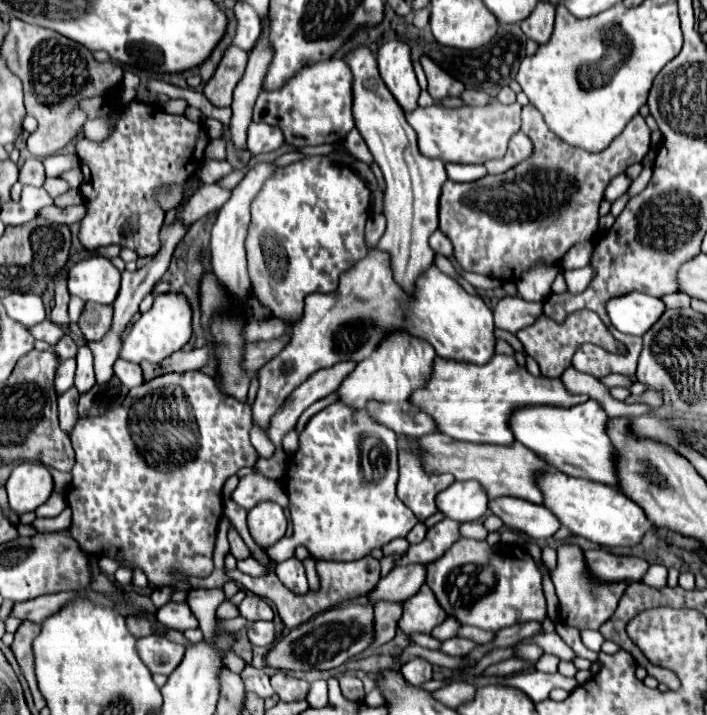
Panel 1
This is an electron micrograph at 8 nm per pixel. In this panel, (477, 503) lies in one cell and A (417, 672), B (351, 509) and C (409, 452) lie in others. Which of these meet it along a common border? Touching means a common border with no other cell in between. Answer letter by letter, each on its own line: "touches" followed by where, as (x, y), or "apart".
A: apart
B: apart
C: touches (440, 492)

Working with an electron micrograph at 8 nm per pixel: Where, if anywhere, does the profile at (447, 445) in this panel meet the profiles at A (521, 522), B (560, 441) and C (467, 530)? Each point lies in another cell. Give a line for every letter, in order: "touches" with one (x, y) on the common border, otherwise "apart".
A: touches (517, 498)
B: touches (534, 452)
C: apart

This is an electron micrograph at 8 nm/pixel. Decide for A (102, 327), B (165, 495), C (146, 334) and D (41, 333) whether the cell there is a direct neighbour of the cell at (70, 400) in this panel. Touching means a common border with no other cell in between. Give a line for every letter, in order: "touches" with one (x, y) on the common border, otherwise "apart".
A: apart
B: touches (74, 426)
C: apart
D: apart

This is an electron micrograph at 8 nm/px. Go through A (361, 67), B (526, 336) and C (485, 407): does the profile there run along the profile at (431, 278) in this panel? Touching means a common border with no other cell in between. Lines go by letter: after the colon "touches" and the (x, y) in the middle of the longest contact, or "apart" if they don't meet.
A: touches (393, 277)
B: apart
C: touches (464, 360)

